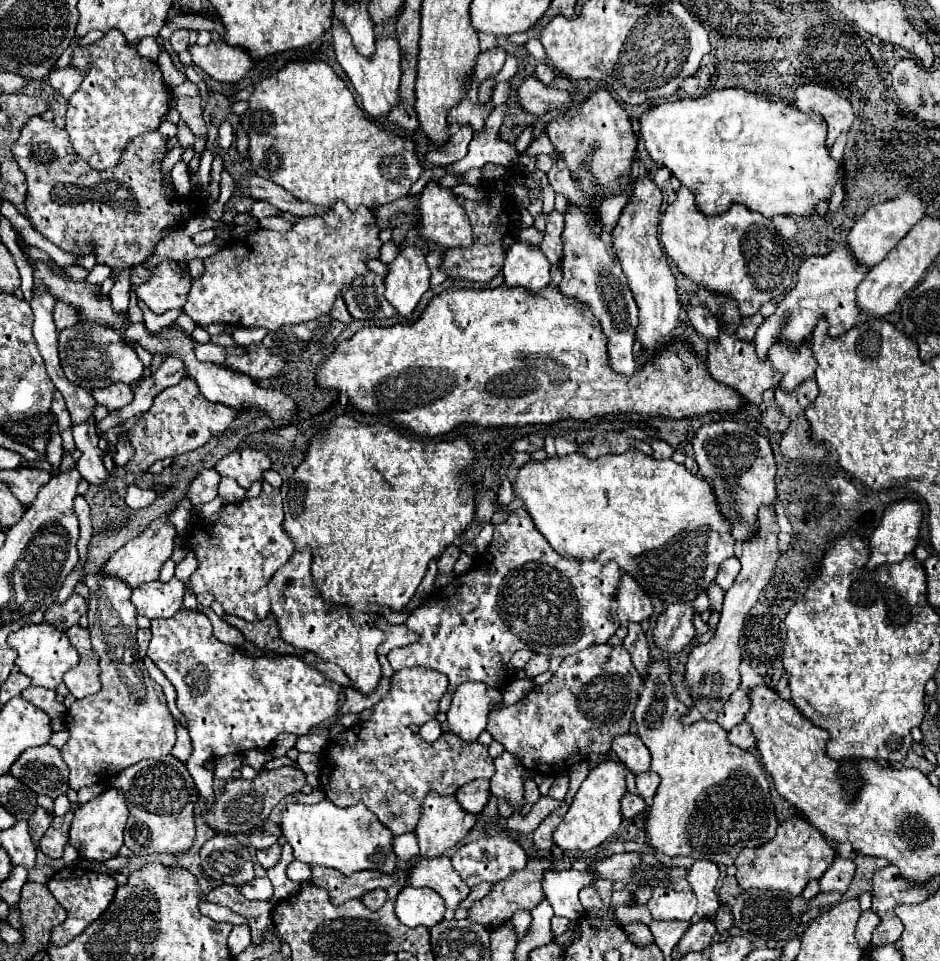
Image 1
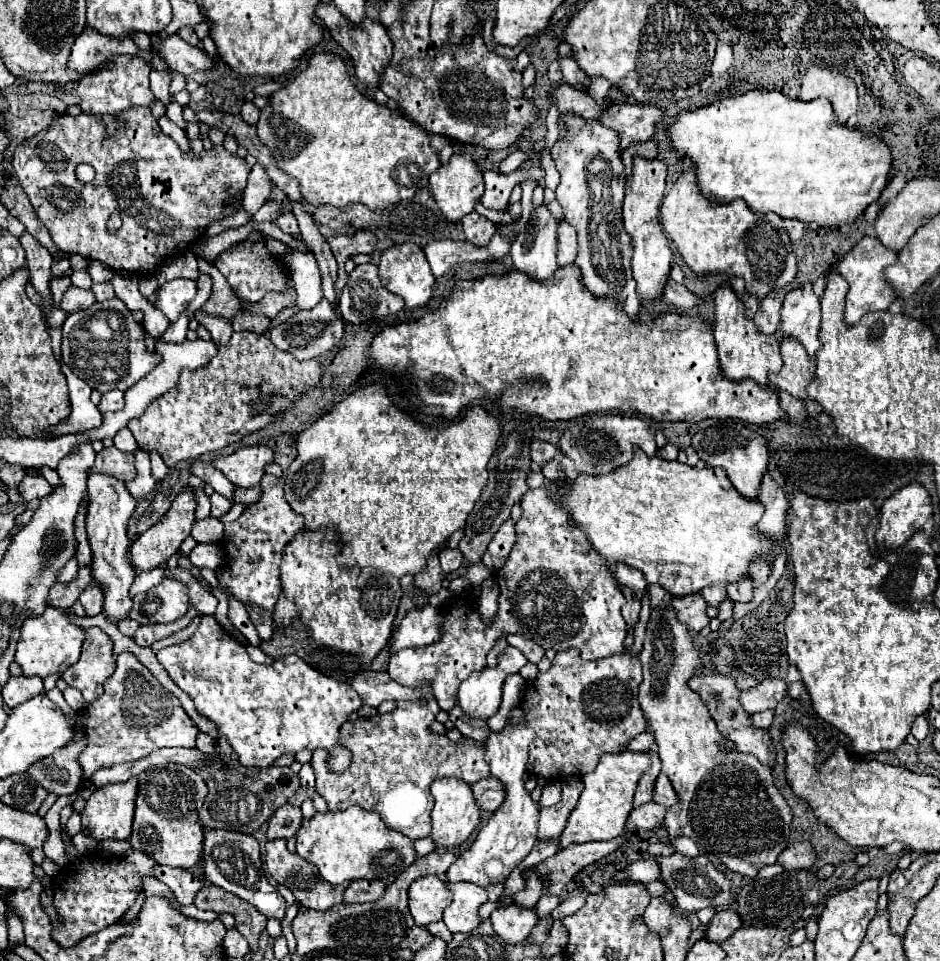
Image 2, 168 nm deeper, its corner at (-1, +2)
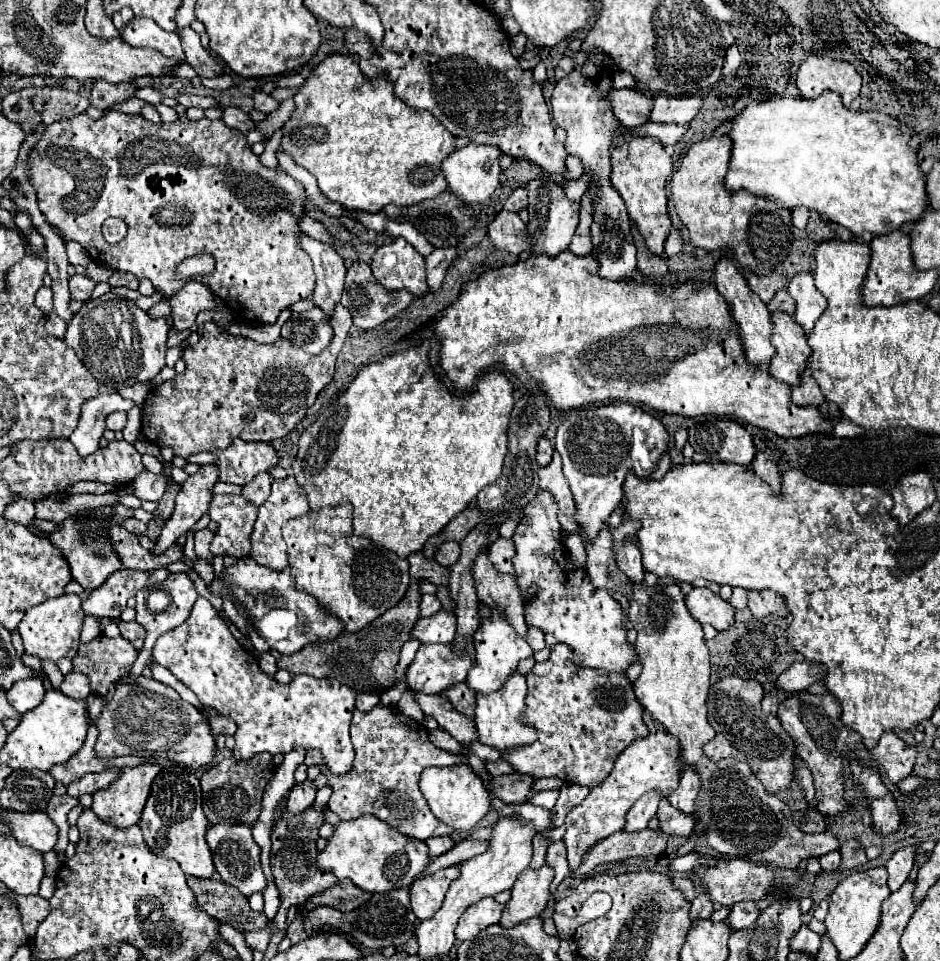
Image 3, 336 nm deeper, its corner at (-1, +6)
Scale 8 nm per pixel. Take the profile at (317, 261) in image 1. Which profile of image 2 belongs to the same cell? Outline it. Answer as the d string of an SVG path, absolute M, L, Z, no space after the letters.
M288 282L288 290L286 292L274 292L274 294L266 294L262 298L262 302L258 304L246 304L242 302L242 308L248 312L256 312L256 314L264 314L268 318L276 318L276 314L286 308L292 306L296 302L296 290L292 286L292 282Z

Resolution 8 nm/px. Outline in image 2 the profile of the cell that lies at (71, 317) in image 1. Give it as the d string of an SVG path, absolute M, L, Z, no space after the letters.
M70 286L66 292L64 292L64 298L62 298L62 304L60 308L66 310L68 314L72 312L78 312L78 310L86 310L88 306L92 306L96 302L92 290L84 290L84 288L76 288L76 286Z

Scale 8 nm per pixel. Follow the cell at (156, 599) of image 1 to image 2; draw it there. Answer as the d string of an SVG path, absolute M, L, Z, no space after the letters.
M162 580L144 594L132 598L134 610L150 618L154 624L168 624L186 614L190 600L188 588L178 580Z

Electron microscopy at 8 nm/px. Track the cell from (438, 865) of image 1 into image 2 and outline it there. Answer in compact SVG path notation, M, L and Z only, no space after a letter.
M448 882L448 888L454 894L452 904L444 910L444 924L448 926L448 930L452 934L458 934L478 928L480 924L478 908L484 902L488 902L486 890L470 882L458 882L458 884Z

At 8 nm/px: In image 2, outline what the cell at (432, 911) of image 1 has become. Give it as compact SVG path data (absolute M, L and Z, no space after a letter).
M438 876L418 878L410 886L410 912L416 926L426 926L430 922L442 920L442 912L452 902L452 894L446 882Z

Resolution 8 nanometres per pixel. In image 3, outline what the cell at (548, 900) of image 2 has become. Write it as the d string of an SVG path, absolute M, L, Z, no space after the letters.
M562 842L548 846L546 864L554 870L554 880L552 880L552 884L550 884L550 892L556 892L558 884L560 884L560 882L564 880L564 876L568 876L568 872L570 872L568 862L566 862L566 848L564 848Z

